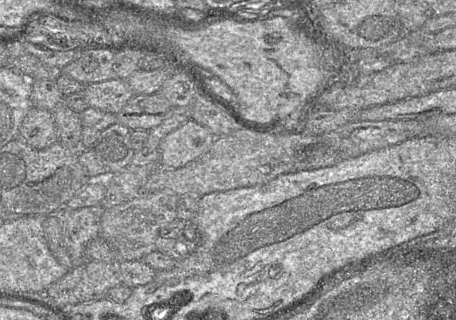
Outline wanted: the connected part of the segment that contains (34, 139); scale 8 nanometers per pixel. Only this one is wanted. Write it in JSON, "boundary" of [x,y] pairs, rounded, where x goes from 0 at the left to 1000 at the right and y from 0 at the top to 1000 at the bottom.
{"boundary":[[[68,334],[48,378],[42,428],[77,466],[127,444],[116,350]]]}

